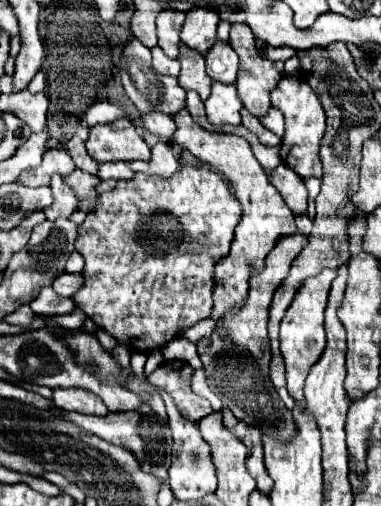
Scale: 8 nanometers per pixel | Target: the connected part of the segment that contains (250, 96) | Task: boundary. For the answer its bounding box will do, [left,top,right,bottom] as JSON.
[229,24,283,118]

